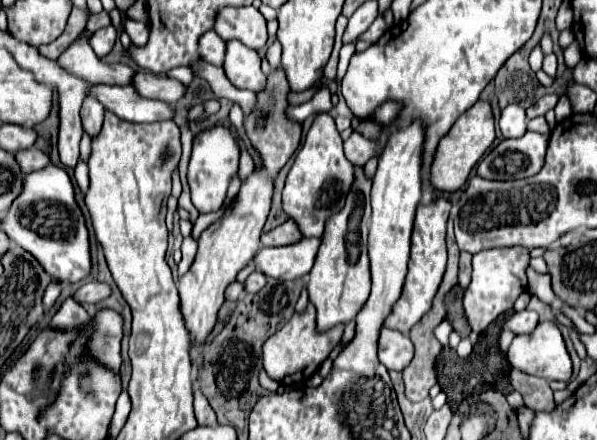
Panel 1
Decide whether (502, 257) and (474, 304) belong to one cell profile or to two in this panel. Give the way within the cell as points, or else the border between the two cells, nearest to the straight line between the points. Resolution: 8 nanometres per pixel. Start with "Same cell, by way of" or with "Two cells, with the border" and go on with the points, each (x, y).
Same cell, by way of (476, 297)

